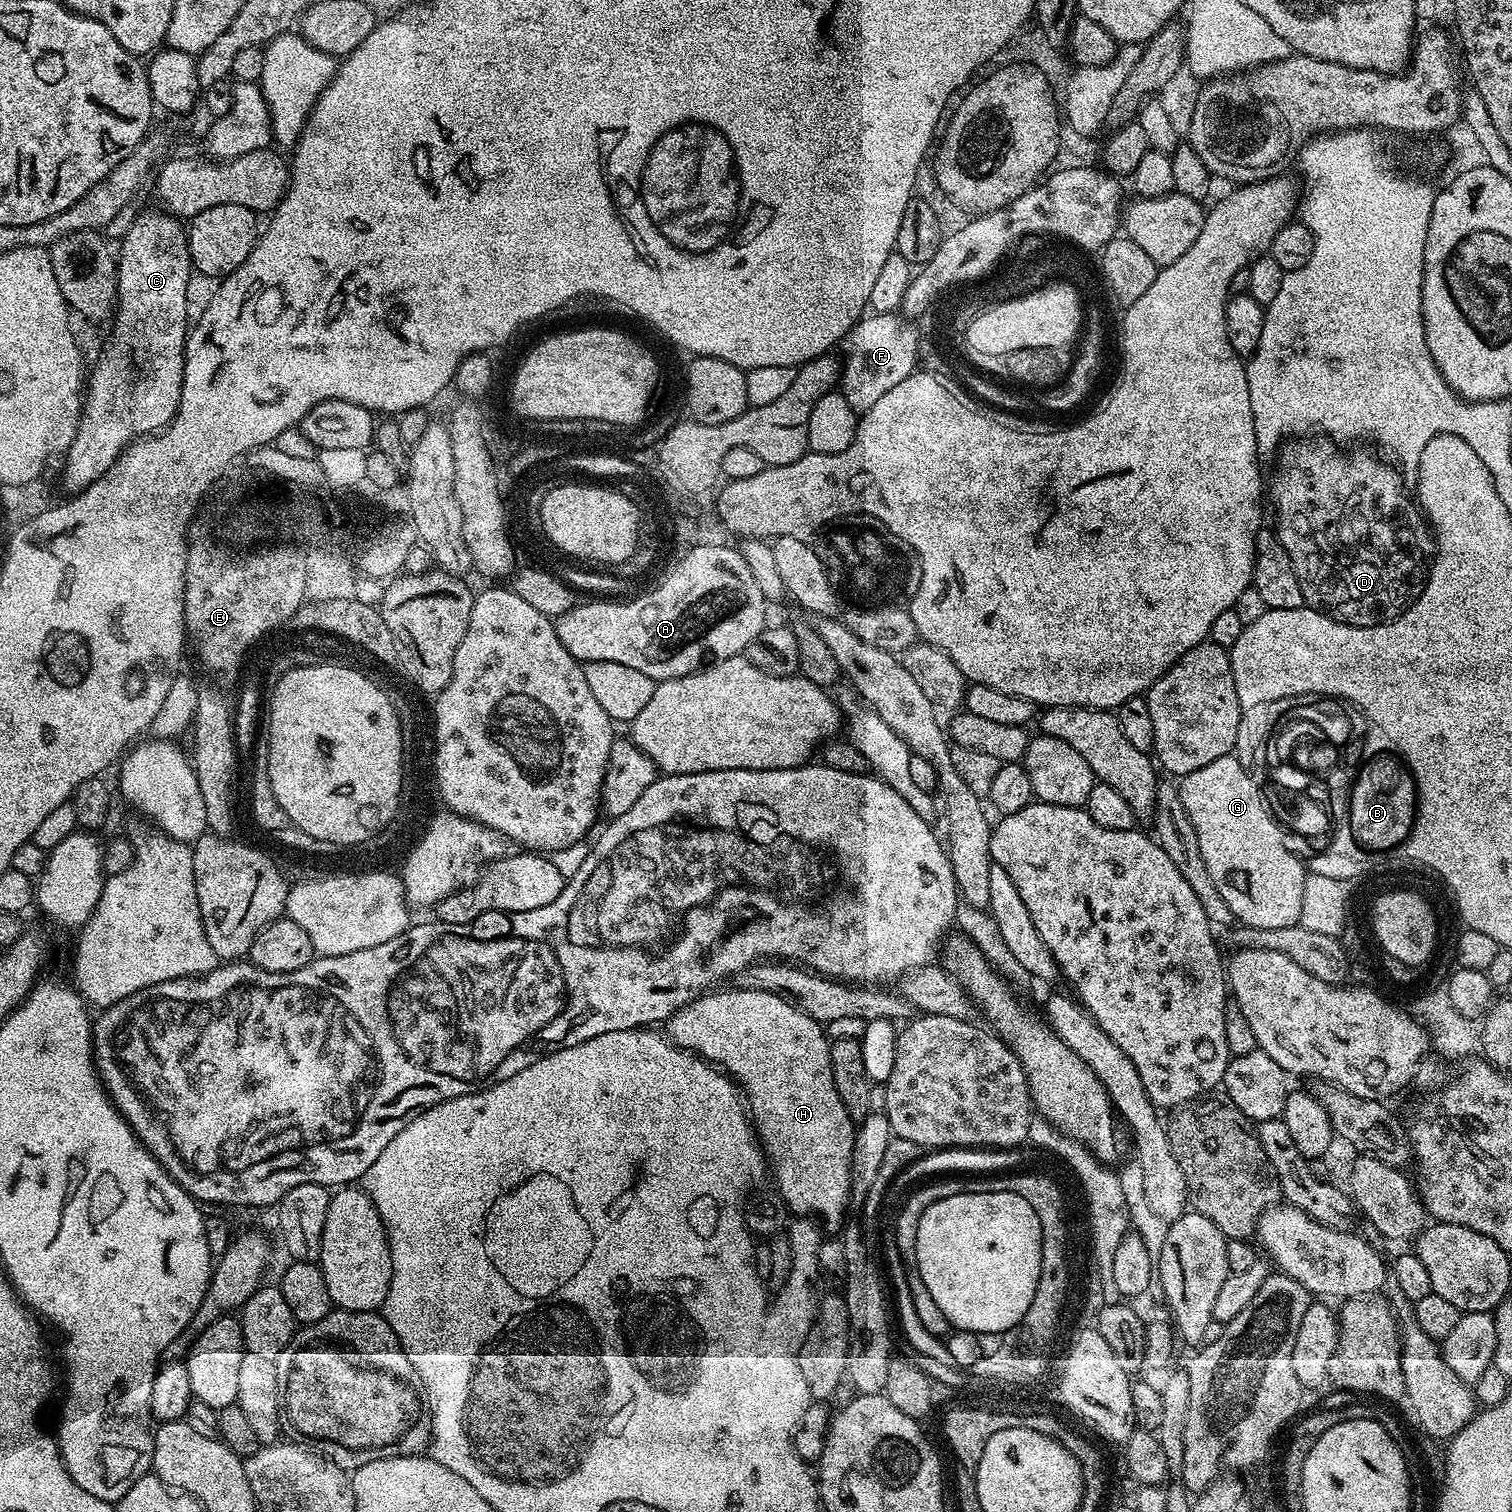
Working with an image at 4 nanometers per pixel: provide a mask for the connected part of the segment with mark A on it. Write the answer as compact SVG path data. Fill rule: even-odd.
M700 548L699 551L692 552L692 555L688 556L683 564L680 564L672 579L663 580L657 588L650 588L647 593L636 594L632 598L633 600L620 601L612 600L616 598L592 598L589 599L592 600L589 604L576 603L573 608L566 610L566 614L555 617L554 623L558 634L558 642L562 642L562 646L566 646L566 650L570 650L570 654L581 662L622 662L622 666L631 666L633 670L639 670L642 674L646 674L652 680L659 682L689 676L699 672L709 662L729 660L732 656L741 655L754 641L760 639L760 632L766 627L766 620L764 620L766 601L758 582L750 572L750 566L747 565L746 560L740 561L739 556L735 556L732 552L724 551L721 548Z

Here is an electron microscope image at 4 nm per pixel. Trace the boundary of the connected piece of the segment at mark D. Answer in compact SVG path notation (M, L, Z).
M1308 438L1293 439L1291 441L1293 444L1290 445L1291 443L1289 443L1287 446L1281 447L1275 457L1277 460L1276 473L1272 476L1272 504L1276 507L1274 531L1278 542L1282 542L1286 554L1290 554L1290 562L1294 566L1298 586L1302 586L1302 598L1305 605L1309 608L1317 608L1320 612L1326 612L1329 616L1341 616L1348 622L1387 624L1390 620L1396 620L1422 594L1424 583L1428 580L1430 561L1434 556L1433 533L1432 536L1428 533L1430 531L1429 525L1410 492L1410 497L1408 497L1408 492L1404 489L1404 480L1400 477L1401 469L1393 466L1387 459L1384 459L1385 461L1379 460L1378 457L1371 456L1368 452L1343 452L1340 449L1343 447L1337 446L1328 438L1319 438L1320 440L1304 439Z

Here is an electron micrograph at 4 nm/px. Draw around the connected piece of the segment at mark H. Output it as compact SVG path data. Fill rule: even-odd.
M741 987L741 992L716 992L720 990L712 990L709 991L707 994L700 994L697 995L696 999L692 1001L691 1004L688 1005L686 1008L680 1008L679 1010L674 1013L674 1015L668 1017L666 1021L666 1035L669 1040L672 1041L673 1044L676 1044L680 1048L684 1048L687 1052L695 1052L697 1056L700 1056L703 1060L708 1061L709 1064L716 1065L717 1068L720 1069L721 1072L729 1075L732 1077L733 1081L738 1085L743 1099L746 1101L747 1107L750 1109L750 1120L751 1123L754 1125L754 1132L755 1135L758 1137L758 1144L759 1147L762 1149L765 1157L770 1161L771 1167L772 1164L776 1167L776 1182L780 1189L778 1189L779 1195L781 1199L784 1201L785 1204L788 1205L789 1211L794 1213L798 1216L819 1216L819 1219L825 1224L825 1222L832 1228L838 1226L841 1227L843 1225L843 1218L846 1212L846 1208L848 1204L850 1205L851 1199L851 1154L852 1154L852 1142L853 1142L853 1133L854 1133L854 1123L851 1117L848 1116L846 1106L843 1104L842 1099L838 1096L838 1092L835 1090L834 1086L834 1075L831 1073L831 1050L829 1048L830 1045L830 1036L829 1033L826 1031L825 1025L820 1023L816 1020L815 1016L808 1016L807 1013L803 1011L799 1006L795 1003L789 1002L783 995L777 995L772 991L764 991L762 989L750 989L747 987Z

